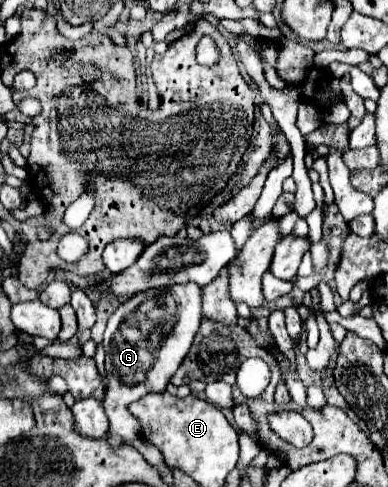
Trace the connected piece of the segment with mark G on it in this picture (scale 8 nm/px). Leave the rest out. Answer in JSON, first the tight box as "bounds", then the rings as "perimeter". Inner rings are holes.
{"bounds":[102,283,202,447],"perimeter":[[[196,283],[142,291],[122,303],[108,319],[104,331],[108,389],[102,407],[108,417],[106,441],[112,447],[134,443],[142,425],[130,415],[128,405],[148,393],[164,393],[170,377],[184,361],[202,319],[202,289]]]}

